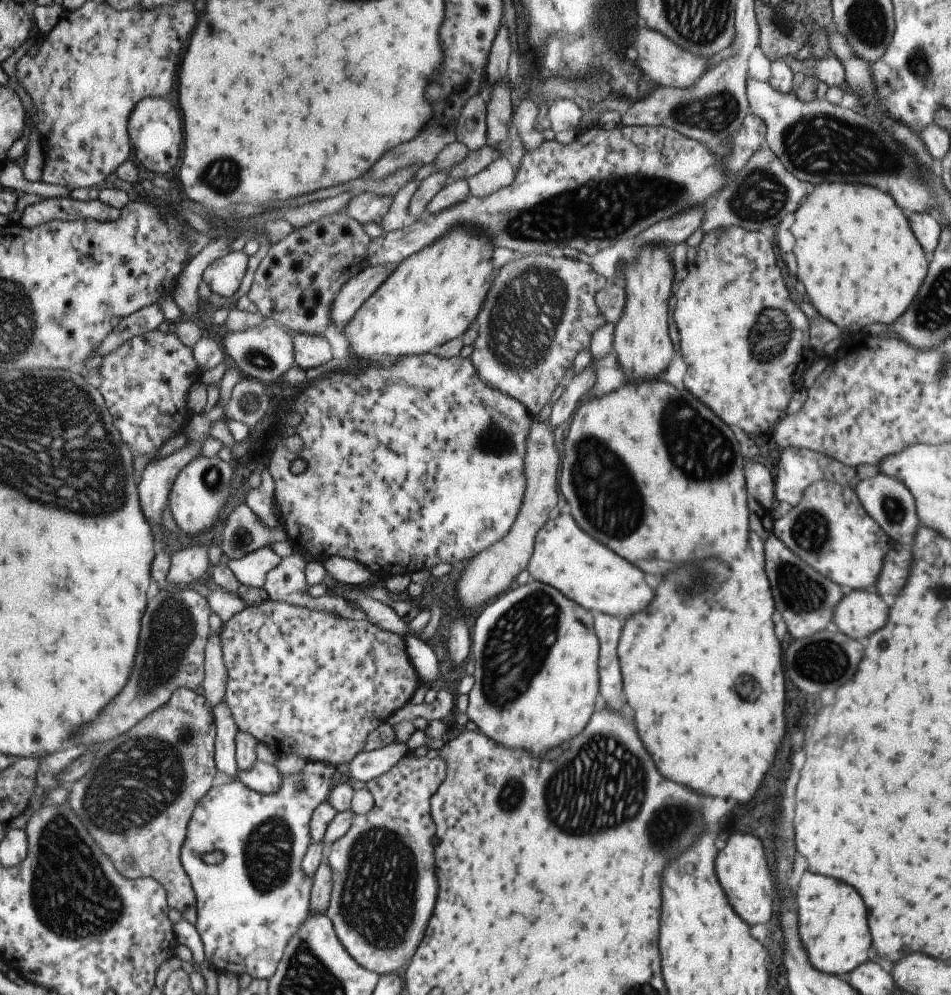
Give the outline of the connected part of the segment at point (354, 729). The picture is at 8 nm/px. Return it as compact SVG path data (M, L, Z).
M264 600L260 604L251 605L233 614L229 620L224 621L224 629L220 634L222 661L226 668L226 692L223 701L231 711L236 728L254 736L275 756L295 754L305 761L321 761L336 767L341 762L349 762L357 753L361 752L363 741L371 730L378 724L384 724L386 718L409 702L417 688L418 676L410 665L403 638L386 632L363 619L362 621L345 620L330 615L310 611L303 607L296 607L287 603Z

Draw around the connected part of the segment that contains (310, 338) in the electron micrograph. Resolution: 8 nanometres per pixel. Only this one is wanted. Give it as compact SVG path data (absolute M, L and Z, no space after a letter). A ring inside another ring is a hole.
M289 332L292 336L292 358L295 366L306 370L331 360L327 340L319 335Z

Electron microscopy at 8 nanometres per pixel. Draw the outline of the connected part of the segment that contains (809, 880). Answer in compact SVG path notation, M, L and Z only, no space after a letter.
M805 870L795 890L794 904L798 918L798 935L814 969L844 978L858 964L867 960L867 910L861 896L851 886Z

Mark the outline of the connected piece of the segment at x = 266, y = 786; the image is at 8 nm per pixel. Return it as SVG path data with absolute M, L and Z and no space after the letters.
M255 759L248 769L237 769L236 779L261 794L269 794L280 785L280 774L275 765Z

